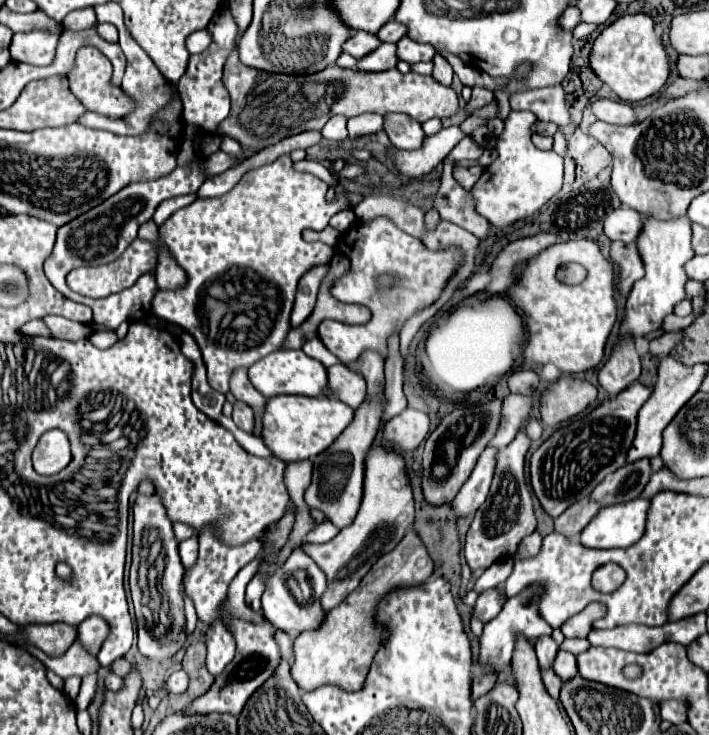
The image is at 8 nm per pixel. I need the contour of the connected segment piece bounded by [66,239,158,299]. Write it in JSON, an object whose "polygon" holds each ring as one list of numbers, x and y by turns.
{"polygon":[[136,239,124,253,120,259,116,259,114,263,108,263,108,265,96,265,96,267,78,267,74,269,70,275,68,275,68,285,72,287,72,291,80,293,80,295,86,295,86,297,104,297,104,293,108,291,108,295,112,293,118,293,126,287,132,287,136,283,136,279,144,273,155,270,158,261,158,248,154,243,150,241,144,241,143,239]]}

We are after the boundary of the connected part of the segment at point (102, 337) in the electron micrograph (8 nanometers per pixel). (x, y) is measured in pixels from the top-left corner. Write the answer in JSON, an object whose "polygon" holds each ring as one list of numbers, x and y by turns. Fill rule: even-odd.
{"polygon":[[94,331,90,335,90,341,98,349,108,349,108,347,112,347,118,341,118,335,114,331]]}

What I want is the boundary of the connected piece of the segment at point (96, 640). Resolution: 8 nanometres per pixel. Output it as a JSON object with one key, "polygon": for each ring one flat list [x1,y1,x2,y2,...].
{"polygon":[[88,617,84,623,78,625,78,641,84,645,84,649,90,655,96,655,100,645,104,643,108,635,108,625,100,617]]}

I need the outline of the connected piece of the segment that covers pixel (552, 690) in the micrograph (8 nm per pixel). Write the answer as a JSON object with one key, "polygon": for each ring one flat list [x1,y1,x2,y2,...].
{"polygon":[[542,669,542,681,544,681,548,693,550,693,554,699,558,699,558,691,560,691,562,681,560,681,560,677,554,673,554,669,548,669,548,671]]}

